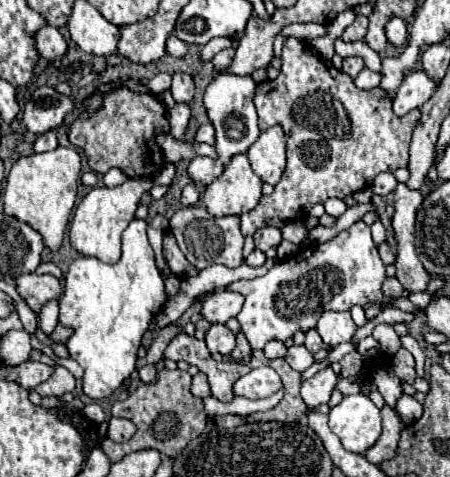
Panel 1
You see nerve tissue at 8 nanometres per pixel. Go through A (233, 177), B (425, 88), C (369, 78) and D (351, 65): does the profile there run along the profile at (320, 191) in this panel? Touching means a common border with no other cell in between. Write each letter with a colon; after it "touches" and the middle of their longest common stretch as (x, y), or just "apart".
A: touches (253, 208)
B: touches (403, 114)
C: touches (363, 88)
D: touches (347, 73)

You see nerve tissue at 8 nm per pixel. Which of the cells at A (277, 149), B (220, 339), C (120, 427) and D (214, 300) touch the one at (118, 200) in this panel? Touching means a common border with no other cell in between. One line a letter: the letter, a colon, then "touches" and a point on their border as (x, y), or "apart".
A: apart
B: apart
C: apart
D: apart

